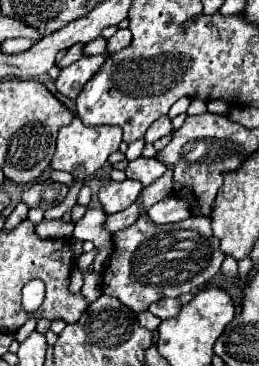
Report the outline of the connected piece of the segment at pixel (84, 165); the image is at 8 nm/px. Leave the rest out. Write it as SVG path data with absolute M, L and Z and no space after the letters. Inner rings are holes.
M75 116L75 120L69 126L63 126L59 130L57 150L55 150L55 156L51 160L51 168L53 170L65 170L65 172L69 172L75 178L75 182L71 184L67 198L57 208L51 208L49 212L45 212L45 220L59 220L65 212L69 212L77 204L77 194L79 194L85 178L89 178L91 174L95 174L107 162L109 154L119 150L119 144L121 144L121 128L119 126L89 128L89 126L85 126L81 122L79 116Z

